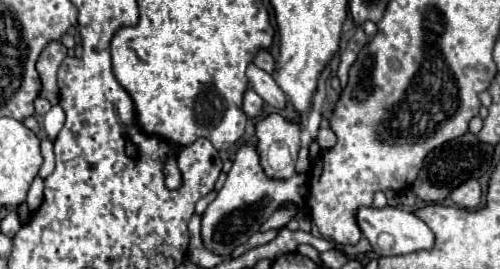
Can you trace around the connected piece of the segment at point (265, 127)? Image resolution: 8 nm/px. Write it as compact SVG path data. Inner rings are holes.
M271 113L267 117L257 119L255 137L257 137L259 163L269 179L289 179L291 175L295 175L295 161L301 149L301 125L299 123L285 119L281 113ZM275 143L285 143L287 149L291 151L291 163L283 167L281 171L275 171L267 159L267 153L271 145Z

